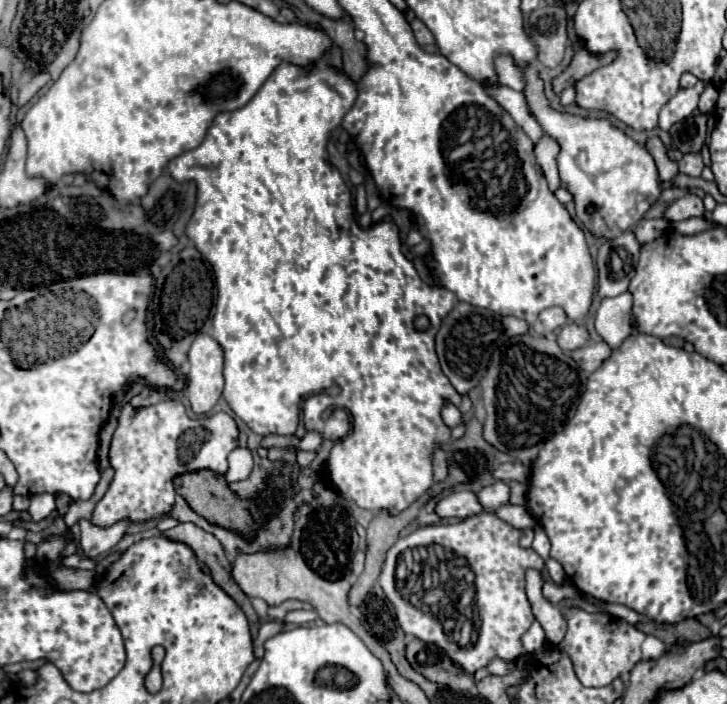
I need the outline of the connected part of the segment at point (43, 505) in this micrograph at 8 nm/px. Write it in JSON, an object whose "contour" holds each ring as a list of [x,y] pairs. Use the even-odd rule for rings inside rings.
{"contour":[[[37,494],[37,496],[31,496],[29,500],[31,500],[29,514],[33,520],[43,520],[55,510],[55,496],[53,494]]]}

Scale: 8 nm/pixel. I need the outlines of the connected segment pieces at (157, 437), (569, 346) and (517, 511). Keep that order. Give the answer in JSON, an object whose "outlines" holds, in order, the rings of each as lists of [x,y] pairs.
{"outlines":[[[[163,400],[141,410],[133,410],[131,404],[123,406],[109,454],[115,478],[107,494],[99,500],[93,512],[93,522],[99,526],[111,526],[121,518],[135,522],[169,512],[175,502],[173,478],[203,468],[225,474],[227,456],[237,446],[237,438],[237,424],[225,412],[193,420],[187,416],[185,406],[179,400]]],[[[567,324],[565,328],[561,328],[561,332],[557,336],[557,344],[565,352],[585,346],[587,340],[589,340],[589,332],[585,330],[583,324]]],[[[503,504],[501,508],[495,508],[495,514],[505,520],[507,524],[511,524],[517,530],[525,530],[525,528],[535,528],[535,518],[531,516],[531,512],[525,506],[513,506],[513,504]]]]}

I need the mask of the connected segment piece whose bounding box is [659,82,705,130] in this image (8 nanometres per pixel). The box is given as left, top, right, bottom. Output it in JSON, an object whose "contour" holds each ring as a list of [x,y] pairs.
{"contour":[[[697,82],[693,88],[685,88],[679,90],[659,112],[659,128],[669,130],[675,122],[681,122],[683,118],[687,118],[689,114],[693,114],[693,110],[697,108],[697,100],[703,92],[705,84]]]}

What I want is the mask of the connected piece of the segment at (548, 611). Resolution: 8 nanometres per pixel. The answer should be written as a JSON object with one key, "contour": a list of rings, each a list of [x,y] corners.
{"contour":[[[527,570],[527,586],[525,586],[525,592],[527,592],[527,600],[531,604],[533,616],[543,626],[547,640],[551,644],[559,644],[563,640],[563,636],[565,636],[567,624],[565,624],[565,618],[563,618],[561,608],[559,606],[553,606],[551,602],[547,602],[543,598],[541,586],[543,586],[541,572]]]}

